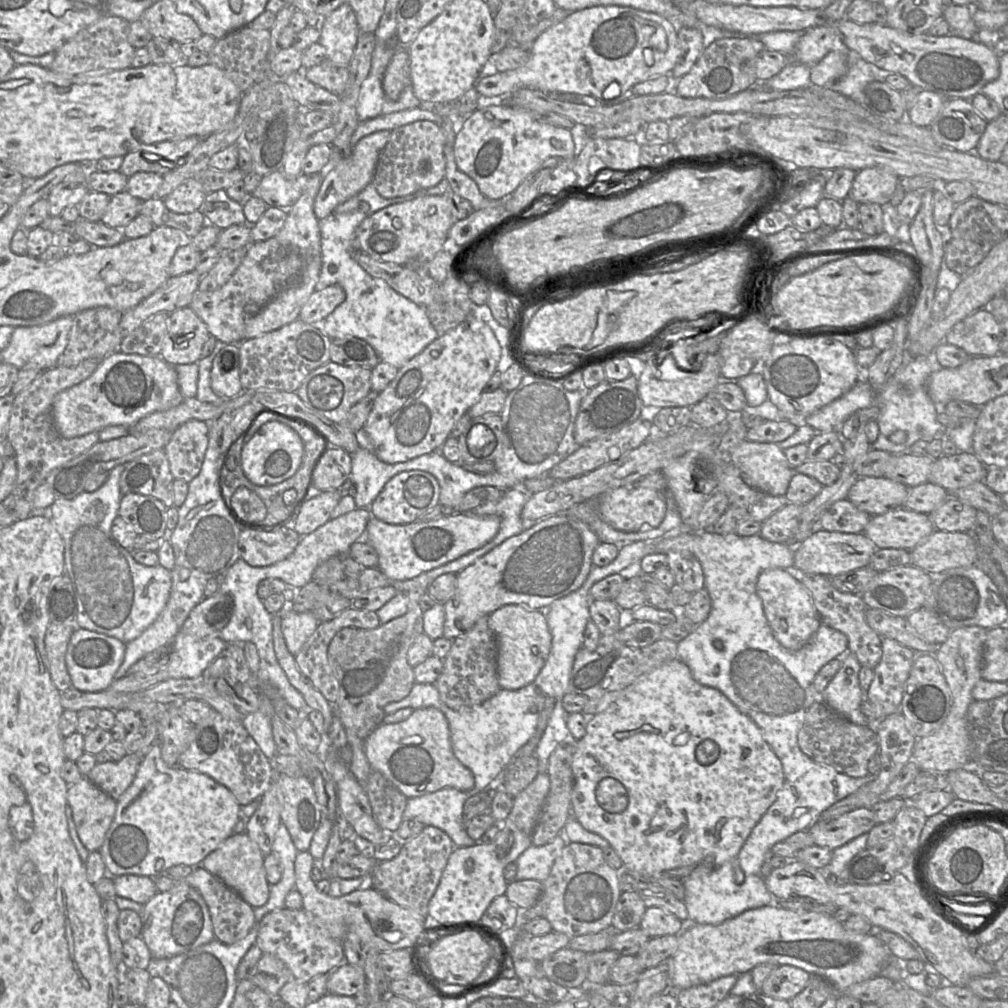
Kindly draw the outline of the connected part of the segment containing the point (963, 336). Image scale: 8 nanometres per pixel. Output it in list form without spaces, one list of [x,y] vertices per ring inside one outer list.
[[[978,309],[958,321],[948,331],[944,341],[962,348],[970,356],[994,356],[1000,353],[1000,327],[990,311]]]

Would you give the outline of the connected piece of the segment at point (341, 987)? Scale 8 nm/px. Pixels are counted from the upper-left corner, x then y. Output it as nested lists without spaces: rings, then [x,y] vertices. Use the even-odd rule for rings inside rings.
[[[346,959],[328,974],[328,993],[354,997],[362,988],[366,988],[364,969],[348,963]]]

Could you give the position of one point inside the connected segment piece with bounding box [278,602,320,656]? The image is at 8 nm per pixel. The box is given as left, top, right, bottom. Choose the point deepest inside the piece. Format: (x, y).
(296, 627)

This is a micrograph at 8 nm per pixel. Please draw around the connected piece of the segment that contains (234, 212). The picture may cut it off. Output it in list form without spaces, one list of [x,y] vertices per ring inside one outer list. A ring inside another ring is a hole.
[[[226,189],[207,194],[199,211],[220,229],[247,223],[243,204],[231,199]]]

